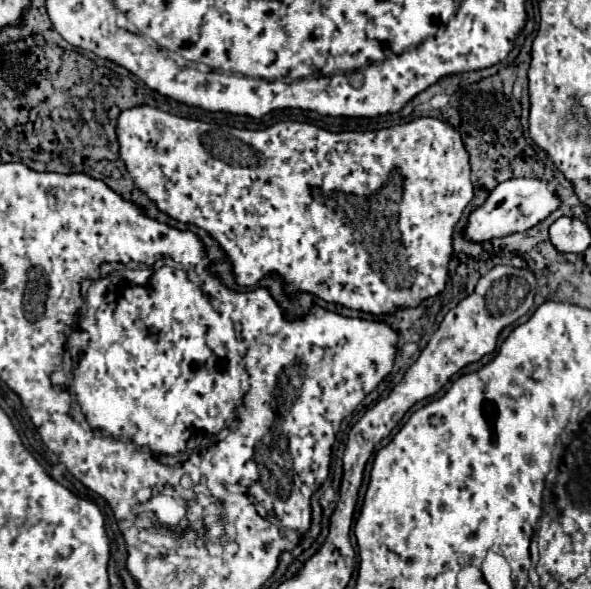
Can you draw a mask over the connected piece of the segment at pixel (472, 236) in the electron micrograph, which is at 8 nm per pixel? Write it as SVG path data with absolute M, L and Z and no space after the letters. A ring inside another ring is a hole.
M510 178L502 184L498 184L490 192L486 202L470 214L470 218L468 218L470 224L468 224L468 230L464 232L464 236L472 242L484 242L484 240L508 236L514 232L524 232L524 230L536 226L538 222L542 222L544 218L548 218L558 208L560 208L560 196L556 194L554 186L548 184L546 180L542 180L542 178Z

